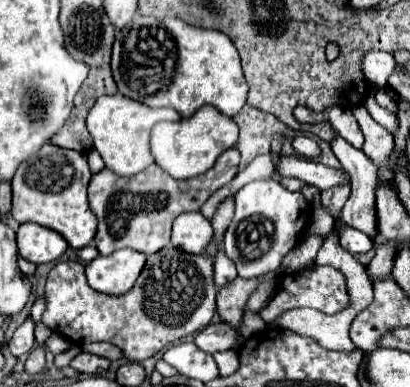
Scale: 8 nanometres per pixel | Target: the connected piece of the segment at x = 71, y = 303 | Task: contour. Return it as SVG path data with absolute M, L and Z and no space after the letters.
M165 246L163 250L147 256L143 272L127 296L103 296L87 284L85 268L81 262L57 262L49 272L45 284L47 306L43 312L43 324L73 344L111 342L123 352L129 362L143 362L155 356L167 344L173 344L209 326L215 314L215 294L217 288L213 282L213 258L209 254L189 254L175 246Z

